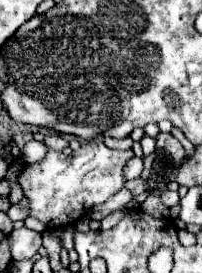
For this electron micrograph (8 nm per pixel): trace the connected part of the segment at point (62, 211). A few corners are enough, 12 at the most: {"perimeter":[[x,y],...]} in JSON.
{"perimeter":[[88,140],[48,152],[18,182],[48,230],[124,186],[132,150]]}

